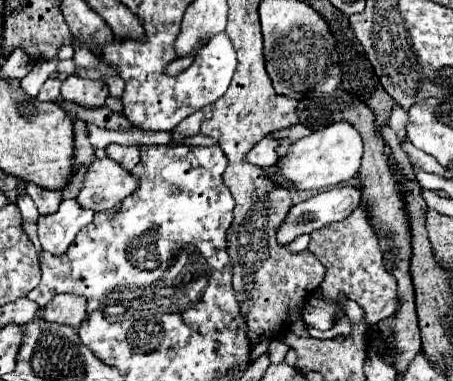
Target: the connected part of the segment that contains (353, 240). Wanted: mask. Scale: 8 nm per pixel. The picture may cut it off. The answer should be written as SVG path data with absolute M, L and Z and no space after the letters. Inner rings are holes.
M357 207L345 221L329 223L313 231L309 251L327 269L321 283L321 291L327 301L335 299L335 295L343 291L347 299L353 299L363 307L369 323L377 323L395 313L395 277L389 275L383 265L383 251L369 221L367 207Z

